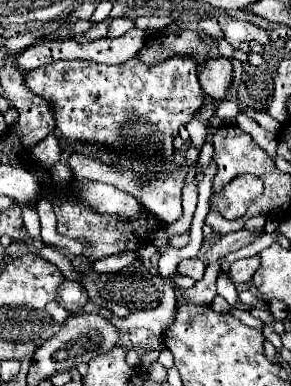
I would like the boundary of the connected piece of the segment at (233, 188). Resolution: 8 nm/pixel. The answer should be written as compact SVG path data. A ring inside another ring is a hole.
M245 174L245 176L237 176L237 180L231 180L225 188L221 188L221 192L211 194L209 204L223 218L233 220L233 218L241 218L247 212L249 202L259 192L261 192L261 180L251 174Z

